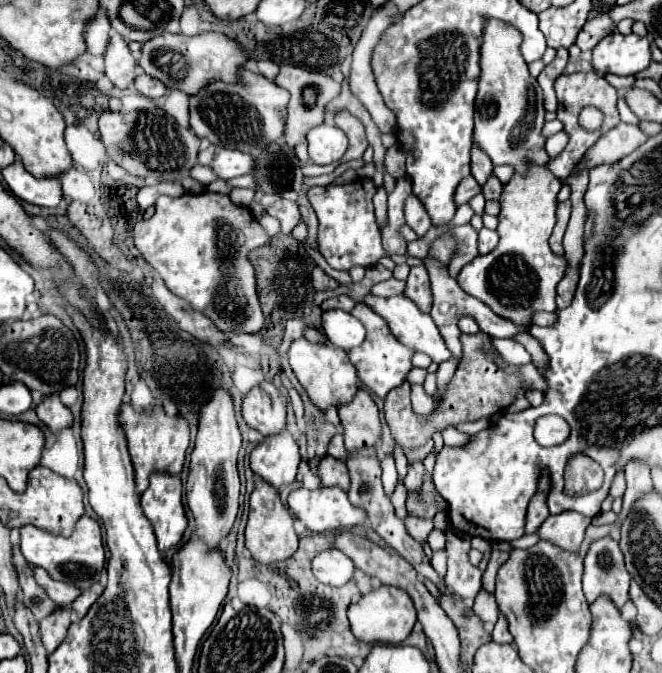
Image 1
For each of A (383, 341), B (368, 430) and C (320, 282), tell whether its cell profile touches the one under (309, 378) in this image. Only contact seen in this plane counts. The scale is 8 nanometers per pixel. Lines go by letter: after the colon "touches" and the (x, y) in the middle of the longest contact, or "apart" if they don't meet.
A: touches (355, 368)
B: touches (352, 400)
C: apart

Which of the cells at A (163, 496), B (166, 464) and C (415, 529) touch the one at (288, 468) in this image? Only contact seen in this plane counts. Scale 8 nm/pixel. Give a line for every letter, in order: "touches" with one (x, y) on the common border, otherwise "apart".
A: apart
B: apart
C: apart

